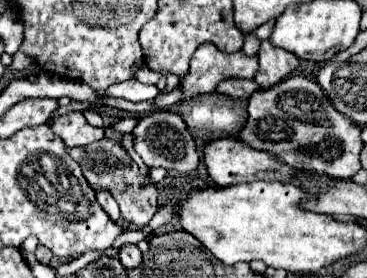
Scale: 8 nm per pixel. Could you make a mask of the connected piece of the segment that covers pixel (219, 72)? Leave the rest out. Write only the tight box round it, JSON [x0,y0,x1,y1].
[180,44,258,102]

